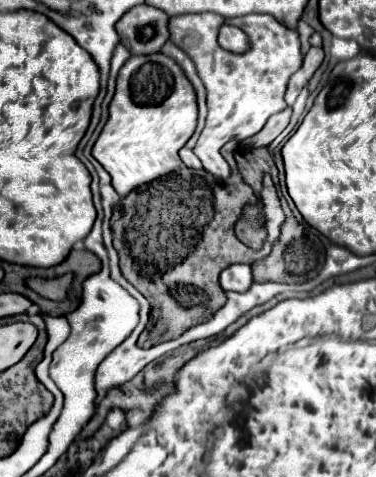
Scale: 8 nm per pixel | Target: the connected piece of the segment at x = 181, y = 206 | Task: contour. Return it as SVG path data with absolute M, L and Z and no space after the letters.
M231 142L231 178L227 182L215 182L213 186L213 176L209 172L189 170L183 166L173 174L167 174L159 180L153 180L151 184L135 188L121 200L123 214L111 224L113 246L119 252L119 266L125 280L131 282L151 304L149 324L145 326L137 342L141 348L173 340L181 336L187 328L209 320L227 302L227 296L219 286L219 270L237 262L253 264L255 260L265 256L239 242L233 232L233 226L241 216L243 206L255 200L251 186L243 182L237 170L233 150L235 144Z

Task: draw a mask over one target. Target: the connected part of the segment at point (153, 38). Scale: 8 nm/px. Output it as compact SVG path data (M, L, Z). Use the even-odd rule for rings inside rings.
M141 4L137 8L131 8L119 22L117 22L117 34L121 38L121 44L131 54L155 54L161 50L161 46L169 38L165 12L151 8L147 4Z

